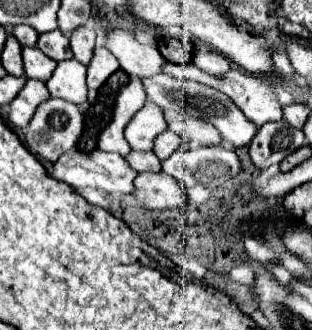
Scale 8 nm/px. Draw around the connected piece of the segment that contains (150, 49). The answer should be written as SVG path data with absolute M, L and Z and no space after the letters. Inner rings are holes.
M109 29L105 35L105 47L119 59L121 69L135 77L151 77L161 71L165 59L153 45L141 45L131 31Z

